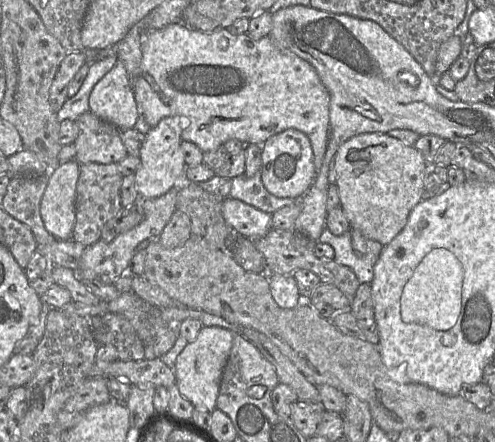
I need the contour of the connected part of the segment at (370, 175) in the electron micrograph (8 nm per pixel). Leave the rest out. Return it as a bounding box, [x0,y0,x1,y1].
[334,133,431,246]

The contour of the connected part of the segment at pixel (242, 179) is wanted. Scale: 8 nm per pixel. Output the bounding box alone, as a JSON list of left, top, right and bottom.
[229,170,297,214]

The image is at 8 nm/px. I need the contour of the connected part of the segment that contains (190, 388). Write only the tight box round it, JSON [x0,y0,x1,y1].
[175,326,234,413]

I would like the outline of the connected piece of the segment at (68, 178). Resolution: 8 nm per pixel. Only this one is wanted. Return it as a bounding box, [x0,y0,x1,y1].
[40,160,80,240]

